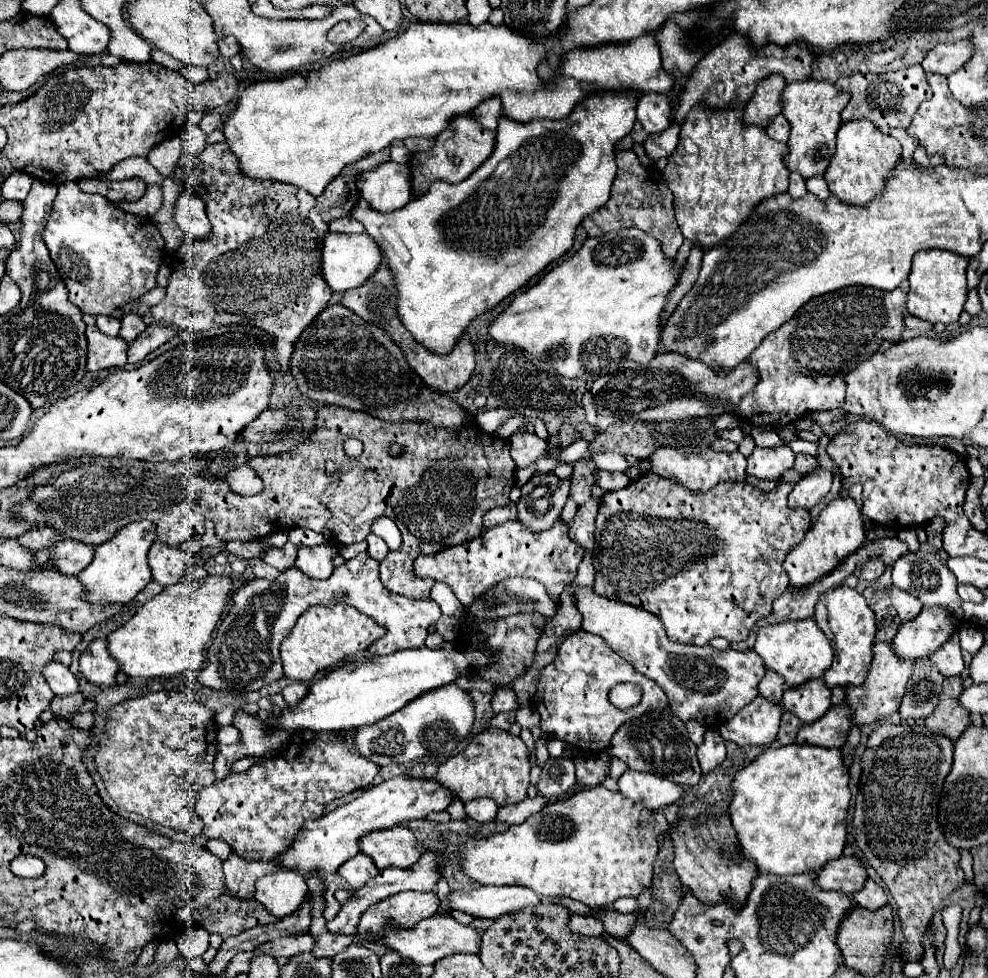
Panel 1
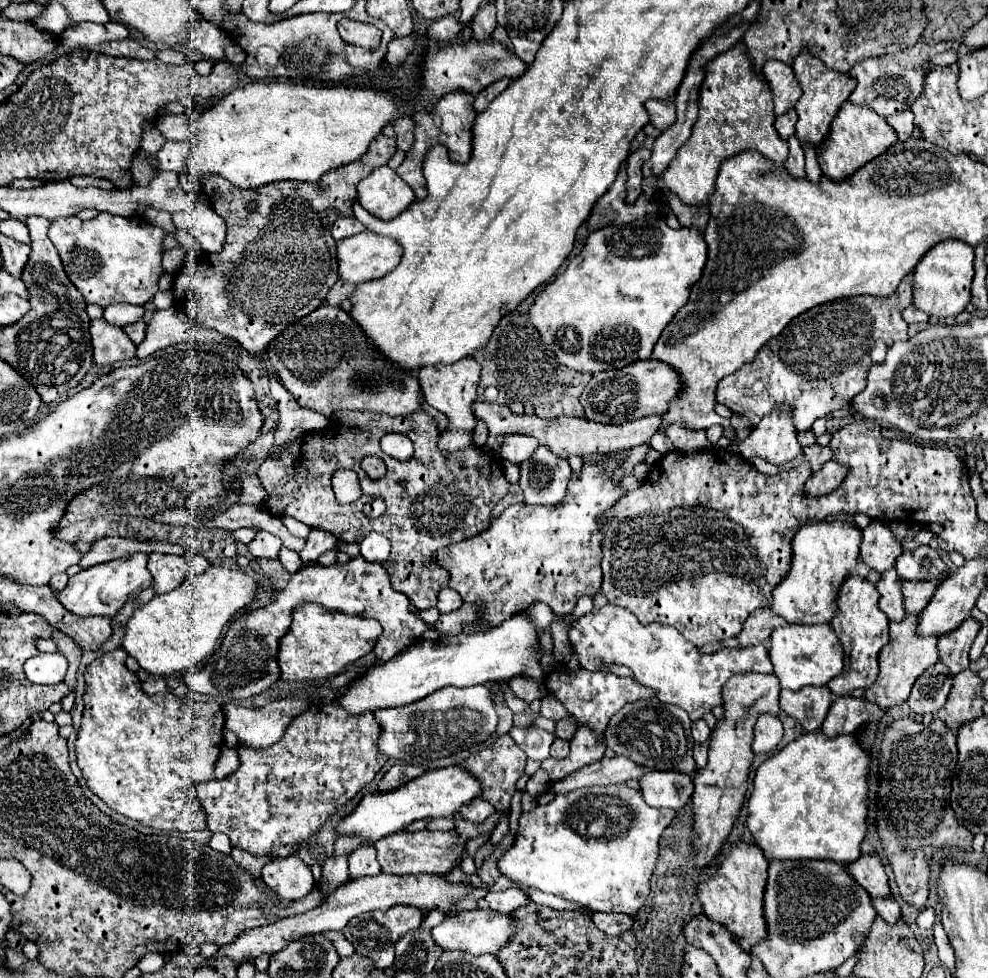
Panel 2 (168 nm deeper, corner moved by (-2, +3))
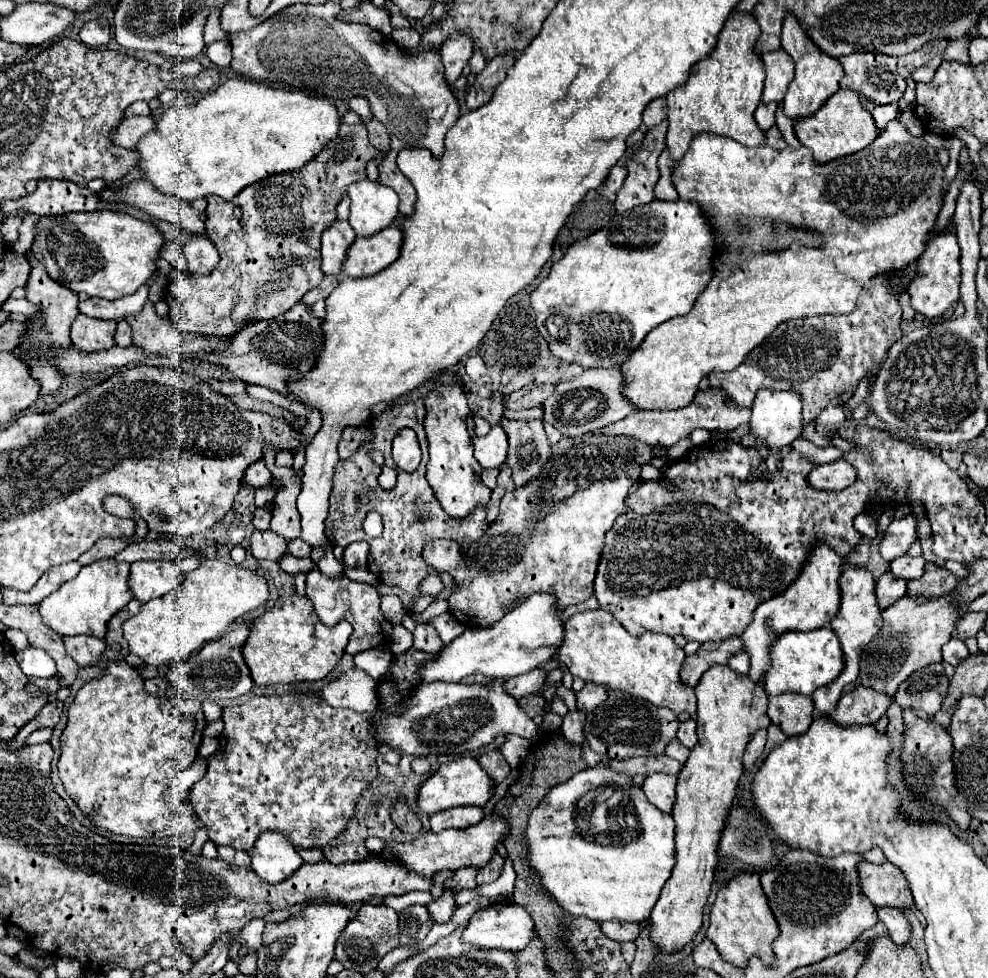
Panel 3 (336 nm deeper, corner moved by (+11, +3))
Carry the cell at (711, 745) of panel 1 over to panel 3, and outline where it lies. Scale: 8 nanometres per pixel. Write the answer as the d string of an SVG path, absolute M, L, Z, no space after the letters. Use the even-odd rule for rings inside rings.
M676 738L674 740L670 740L668 742L668 748L666 748L666 754L670 756L670 758L674 758L674 760L678 760L678 762L686 762L688 760L688 756L690 756L690 750L686 748L686 746L682 746Z

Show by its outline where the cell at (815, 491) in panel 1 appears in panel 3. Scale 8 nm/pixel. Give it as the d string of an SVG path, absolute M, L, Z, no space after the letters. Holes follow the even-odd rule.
M846 460L820 464L810 472L808 482L818 490L844 490L852 482L856 482L856 468Z

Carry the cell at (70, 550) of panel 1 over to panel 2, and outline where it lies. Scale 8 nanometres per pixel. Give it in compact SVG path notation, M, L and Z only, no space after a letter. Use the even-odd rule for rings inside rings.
M107 536L91 542L89 552L81 556L79 566L89 568L101 562L109 562L115 558L123 558L135 552L161 552L161 554L185 554L185 548L179 544L171 542L137 542L131 538L121 538L121 536Z

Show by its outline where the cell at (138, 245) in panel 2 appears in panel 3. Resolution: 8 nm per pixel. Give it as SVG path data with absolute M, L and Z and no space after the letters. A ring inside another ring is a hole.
M68 212L40 216L32 256L40 260L48 276L70 288L106 300L134 294L156 272L154 260L160 256L164 236L154 224L142 222L124 212Z

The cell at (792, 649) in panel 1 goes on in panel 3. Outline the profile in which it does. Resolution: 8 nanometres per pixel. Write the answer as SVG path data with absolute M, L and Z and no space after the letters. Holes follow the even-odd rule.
M822 626L806 634L804 632L782 634L770 648L770 658L772 658L772 668L764 678L768 694L798 692L810 696L816 688L830 684L834 676L838 676L844 670L844 652L830 626Z

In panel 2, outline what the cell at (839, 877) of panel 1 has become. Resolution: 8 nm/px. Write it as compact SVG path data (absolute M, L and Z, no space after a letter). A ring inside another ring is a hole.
M861 854L853 864L845 866L849 876L861 884L871 896L889 896L887 874L883 870L881 860L875 854Z

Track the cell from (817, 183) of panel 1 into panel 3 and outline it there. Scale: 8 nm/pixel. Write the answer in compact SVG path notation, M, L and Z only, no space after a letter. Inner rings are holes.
M778 104L778 110L776 110L776 126L780 128L784 140L786 140L792 148L798 148L798 146L800 146L800 142L798 142L798 138L796 138L796 134L794 134L794 120L788 118L788 116L784 116L784 112L780 110L780 104Z

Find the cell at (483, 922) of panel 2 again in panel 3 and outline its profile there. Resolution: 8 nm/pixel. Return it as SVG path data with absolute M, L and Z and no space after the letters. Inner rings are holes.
M502 902L502 904L488 906L484 910L478 910L470 918L470 924L462 934L462 940L476 944L480 948L498 948L498 950L514 950L516 952L520 948L526 948L530 944L532 936L534 936L532 916L528 916L528 912L524 912L524 908L520 908L520 904Z

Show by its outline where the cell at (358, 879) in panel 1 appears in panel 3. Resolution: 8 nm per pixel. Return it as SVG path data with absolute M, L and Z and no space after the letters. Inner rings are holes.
M336 844L336 846L324 846L322 848L326 860L332 864L344 864L344 862L358 862L370 858L364 844Z

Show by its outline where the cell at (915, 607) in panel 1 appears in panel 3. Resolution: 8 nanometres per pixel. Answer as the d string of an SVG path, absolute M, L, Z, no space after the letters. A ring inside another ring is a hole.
M926 562L926 574L918 580L908 580L908 594L910 596L942 596L956 588L958 578L946 570L944 566Z

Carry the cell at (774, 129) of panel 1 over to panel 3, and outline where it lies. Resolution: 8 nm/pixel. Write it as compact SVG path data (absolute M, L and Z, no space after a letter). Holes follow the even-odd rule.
M768 102L768 104L758 104L756 112L754 112L754 120L758 122L758 126L762 130L768 130L772 124L774 124L774 114L776 114L776 108L778 104L776 102Z

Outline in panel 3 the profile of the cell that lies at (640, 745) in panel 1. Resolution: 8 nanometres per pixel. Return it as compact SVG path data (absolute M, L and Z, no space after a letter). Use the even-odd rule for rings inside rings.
M608 696L600 708L594 708L586 716L584 738L590 748L608 758L632 758L632 756L656 756L664 754L666 744L676 738L680 720L668 708L658 708L640 698L616 698Z

